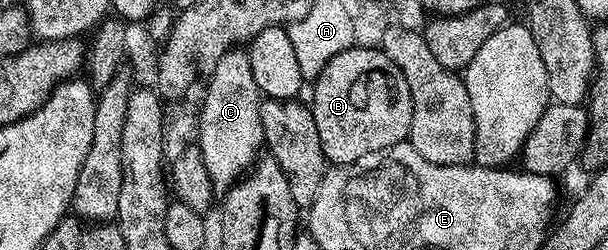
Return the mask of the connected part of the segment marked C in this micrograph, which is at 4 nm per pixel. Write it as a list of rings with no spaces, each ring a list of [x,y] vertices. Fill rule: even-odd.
[[[233,50],[222,54],[210,69],[209,76],[212,77],[204,96],[204,117],[201,115],[198,120],[198,147],[214,190],[224,194],[256,163],[265,147],[260,117],[262,94],[258,82],[254,82],[254,70],[250,70],[247,51]]]

